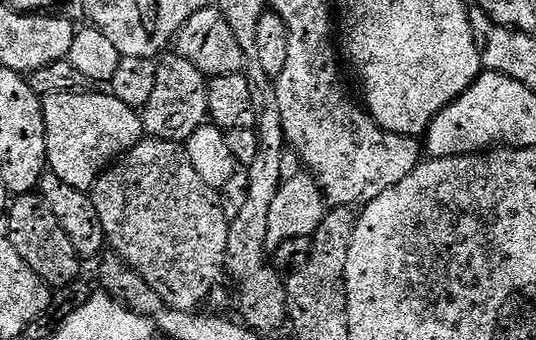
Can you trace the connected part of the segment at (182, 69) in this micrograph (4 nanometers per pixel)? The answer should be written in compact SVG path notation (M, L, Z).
M168 55L156 60L154 90L142 110L144 131L154 140L186 142L208 120L208 80L182 56Z

